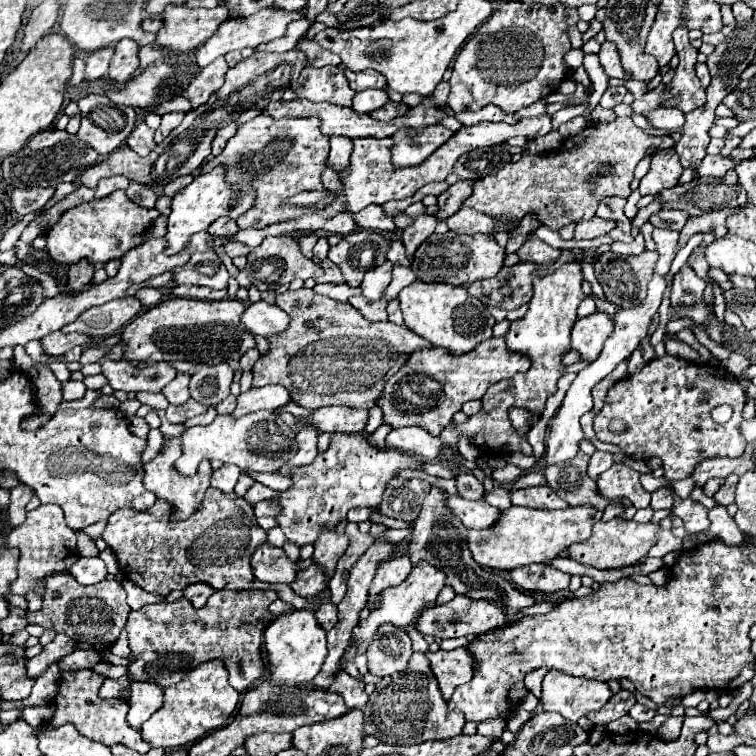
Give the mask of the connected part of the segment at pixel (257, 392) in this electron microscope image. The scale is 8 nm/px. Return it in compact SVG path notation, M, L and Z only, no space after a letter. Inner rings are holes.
M262 386L252 388L238 396L238 406L234 410L234 418L240 418L258 410L276 410L290 402L290 394L284 386Z

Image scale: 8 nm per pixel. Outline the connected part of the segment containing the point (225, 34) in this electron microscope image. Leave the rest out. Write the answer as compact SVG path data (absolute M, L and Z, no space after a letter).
M262 8L260 12L256 12L256 14L252 14L252 16L246 16L246 18L230 18L230 20L226 20L226 22L216 30L216 34L212 34L212 40L204 42L204 44L194 52L196 64L198 64L198 68L204 68L204 66L208 66L210 62L214 62L218 56L226 56L226 54L232 52L232 50L242 50L242 48L246 48L246 46L256 48L258 44L270 42L270 40L274 40L274 38L280 38L280 36L284 36L286 26L288 26L292 20L298 20L298 18L300 18L300 12L286 12L286 10L274 10L274 8Z

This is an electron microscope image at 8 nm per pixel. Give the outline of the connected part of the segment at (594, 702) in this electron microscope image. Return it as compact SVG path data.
M548 670L542 682L542 706L546 712L560 712L566 720L576 722L588 712L600 710L612 692L606 682L584 680L564 672Z

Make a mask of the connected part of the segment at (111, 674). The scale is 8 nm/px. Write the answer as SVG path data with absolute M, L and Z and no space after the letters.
M99 662L92 668L93 671L112 679L118 679L126 674L126 668L115 666L112 663Z

